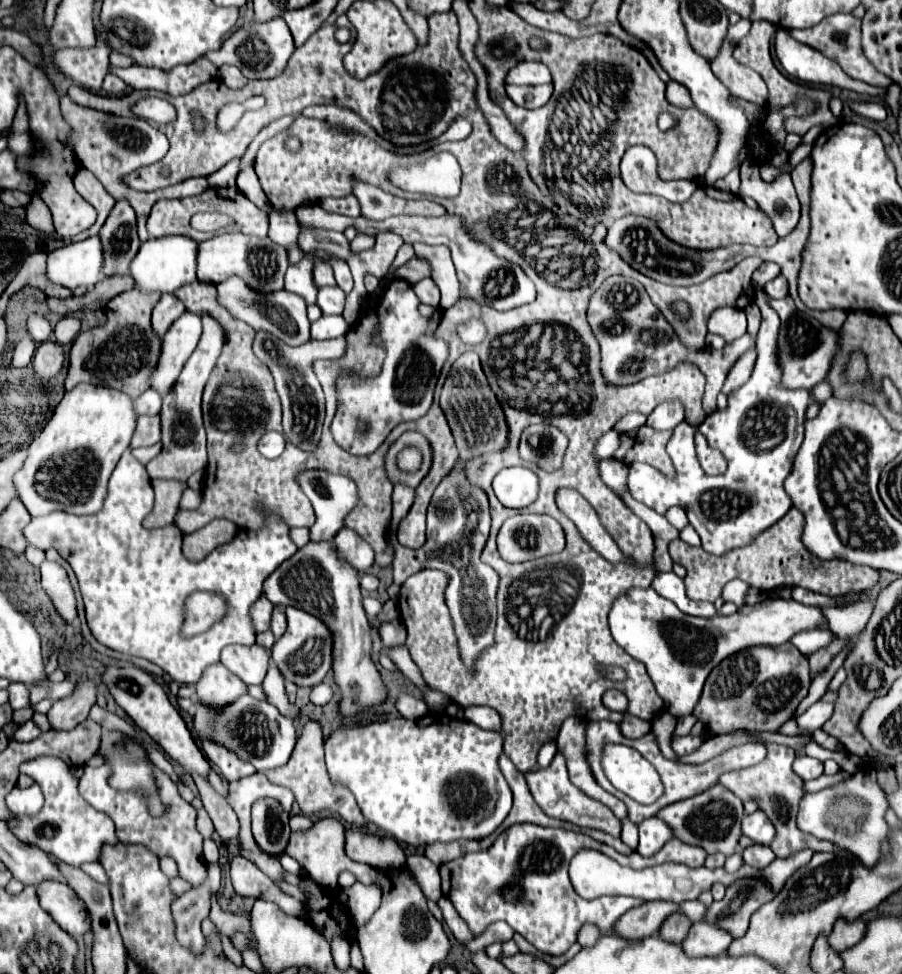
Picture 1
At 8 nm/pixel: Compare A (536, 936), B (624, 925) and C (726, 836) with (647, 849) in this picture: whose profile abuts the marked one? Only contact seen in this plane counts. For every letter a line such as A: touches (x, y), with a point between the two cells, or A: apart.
A: touches (655, 853)
B: apart
C: touches (666, 823)

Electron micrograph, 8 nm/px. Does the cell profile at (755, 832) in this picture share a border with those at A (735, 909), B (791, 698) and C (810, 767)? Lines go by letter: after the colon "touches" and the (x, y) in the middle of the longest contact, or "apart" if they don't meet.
A: apart
B: apart
C: apart

